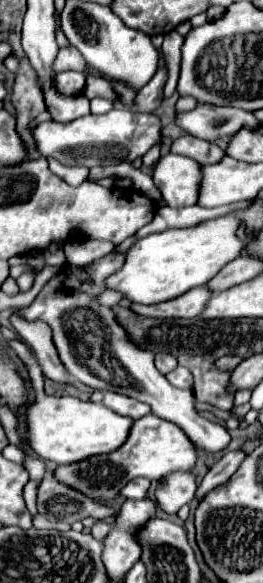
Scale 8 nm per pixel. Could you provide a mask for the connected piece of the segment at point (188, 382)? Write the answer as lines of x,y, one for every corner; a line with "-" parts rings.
178,366
174,372
166,374
166,378
168,378
168,382
174,384
176,388
192,388
192,384
194,384
194,380
192,380
192,376
190,376
190,370
184,368
184,366

